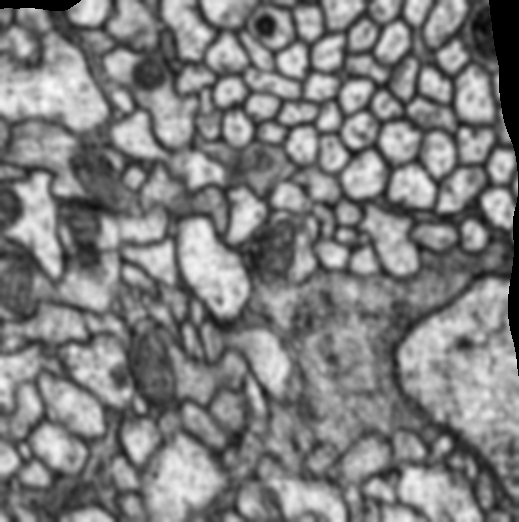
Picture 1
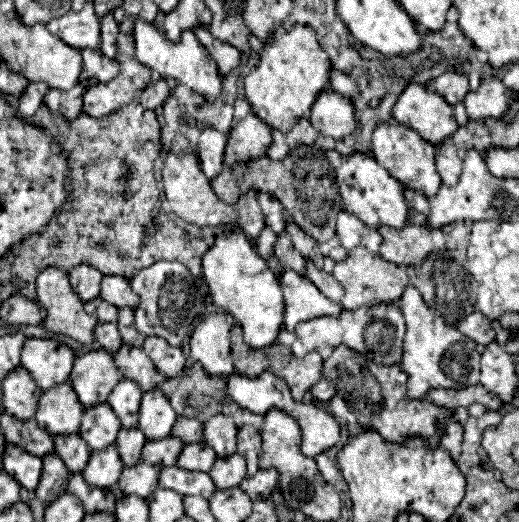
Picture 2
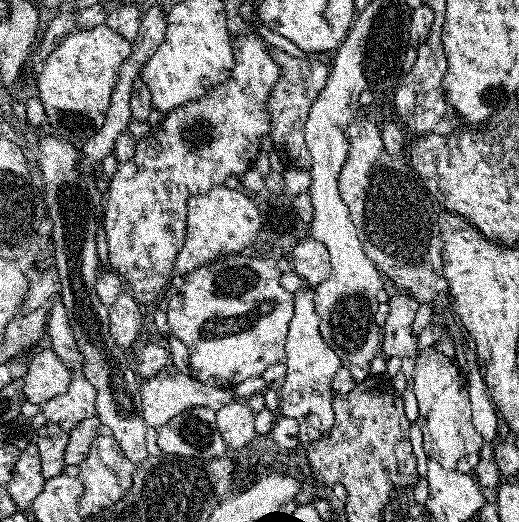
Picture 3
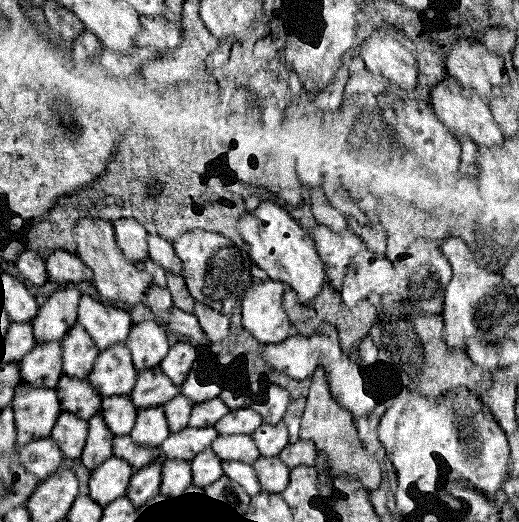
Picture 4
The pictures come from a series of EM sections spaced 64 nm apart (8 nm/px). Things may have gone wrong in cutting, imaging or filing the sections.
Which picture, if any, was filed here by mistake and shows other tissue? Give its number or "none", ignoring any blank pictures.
3

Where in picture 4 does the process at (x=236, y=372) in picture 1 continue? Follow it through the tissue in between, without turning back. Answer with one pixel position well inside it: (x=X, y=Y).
(x=363, y=149)

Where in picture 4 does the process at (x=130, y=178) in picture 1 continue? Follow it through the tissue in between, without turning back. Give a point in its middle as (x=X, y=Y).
(x=366, y=348)

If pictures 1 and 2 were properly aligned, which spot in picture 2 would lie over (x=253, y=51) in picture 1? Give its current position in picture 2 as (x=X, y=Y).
(x=205, y=515)

